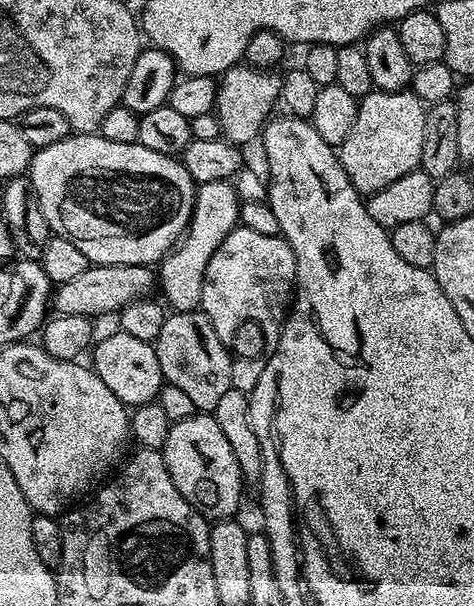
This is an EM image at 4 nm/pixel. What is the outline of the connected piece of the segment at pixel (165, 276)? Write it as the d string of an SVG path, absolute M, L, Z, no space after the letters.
M229 180L213 181L198 185L194 194L194 210L186 236L176 248L162 258L156 269L156 281L160 293L166 296L165 304L180 313L193 313L201 306L204 275L208 271L208 259L216 255L216 247L224 243L226 236L239 224L240 200L235 186Z

